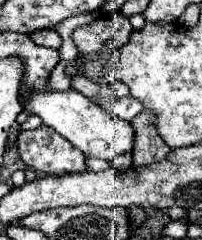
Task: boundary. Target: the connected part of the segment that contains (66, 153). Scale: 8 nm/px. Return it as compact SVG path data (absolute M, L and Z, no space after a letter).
M47 125L33 131L21 131L17 137L17 147L25 165L35 171L65 175L87 169L85 155Z

